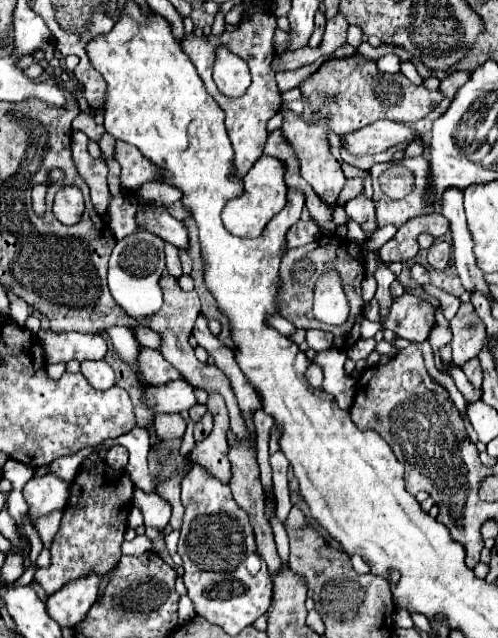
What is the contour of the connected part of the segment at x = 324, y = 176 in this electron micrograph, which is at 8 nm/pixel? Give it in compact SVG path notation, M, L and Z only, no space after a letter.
M281 110L283 114L283 134L285 138L293 144L297 156L299 156L299 164L301 164L301 174L303 178L313 186L313 190L327 202L327 204L335 204L339 192L343 190L347 178L341 170L341 164L333 158L331 154L331 146L329 146L329 120L319 120L315 124L305 124L303 116L291 112L291 110Z

